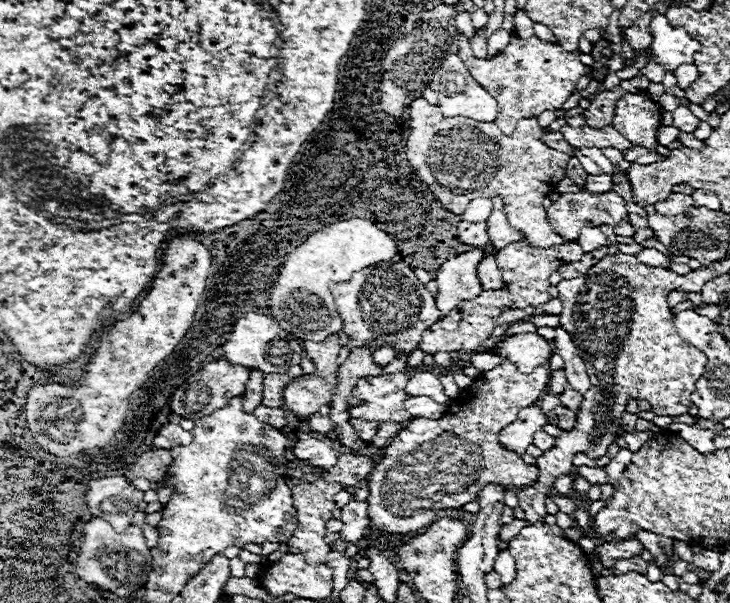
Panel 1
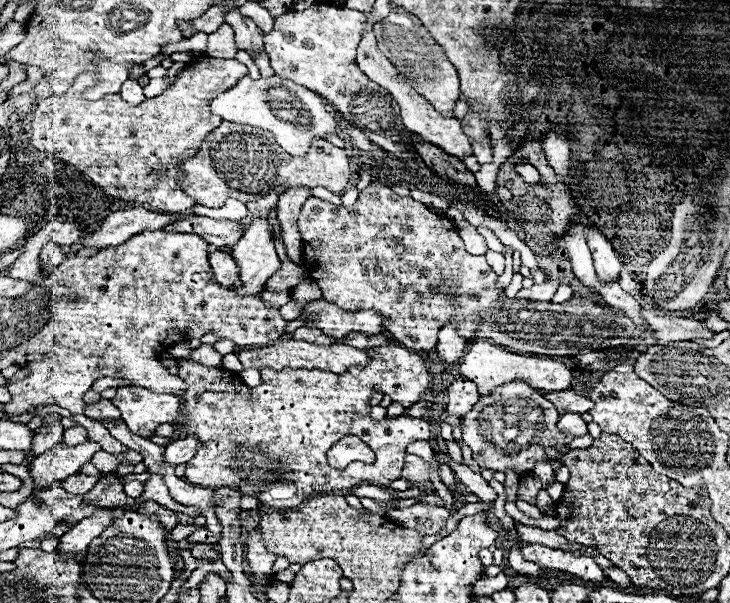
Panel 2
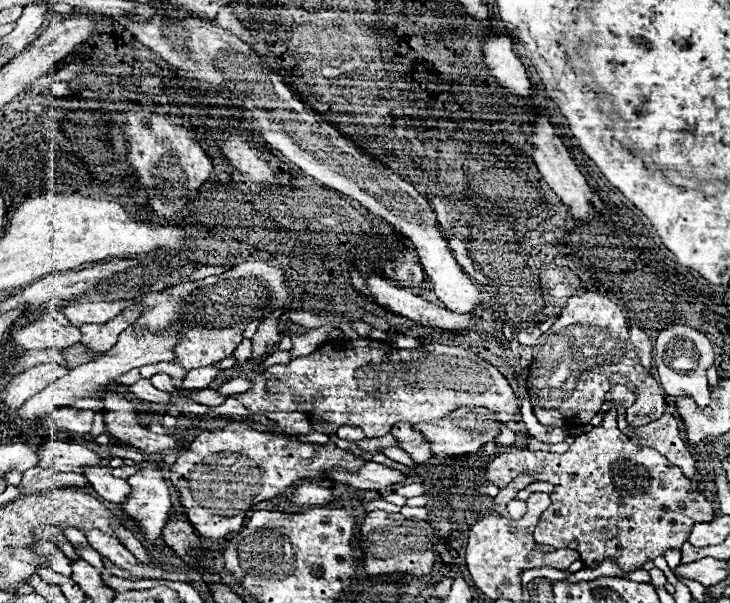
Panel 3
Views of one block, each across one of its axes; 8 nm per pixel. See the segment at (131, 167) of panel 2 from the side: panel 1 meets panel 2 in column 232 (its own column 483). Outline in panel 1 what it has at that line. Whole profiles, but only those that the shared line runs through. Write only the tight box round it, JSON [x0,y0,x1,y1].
[464,34,588,134]

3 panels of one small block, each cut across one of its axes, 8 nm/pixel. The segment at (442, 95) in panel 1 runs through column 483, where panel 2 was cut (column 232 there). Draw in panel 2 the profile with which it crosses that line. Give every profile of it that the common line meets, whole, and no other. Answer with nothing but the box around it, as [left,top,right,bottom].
[210,76,340,158]

